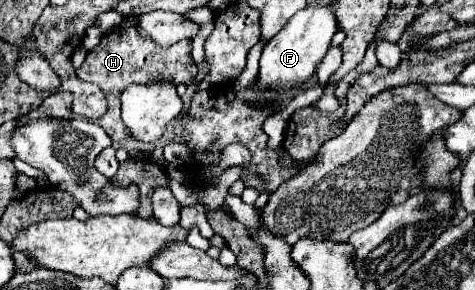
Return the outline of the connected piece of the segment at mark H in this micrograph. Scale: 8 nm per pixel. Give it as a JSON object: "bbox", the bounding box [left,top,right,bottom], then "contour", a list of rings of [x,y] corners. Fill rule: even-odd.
{"bbox":[75,27,197,141],"contour":[[[117,27],[111,33],[105,33],[95,49],[91,49],[79,69],[75,69],[77,77],[83,81],[91,81],[99,85],[105,91],[105,97],[109,101],[107,113],[101,117],[101,127],[107,131],[107,135],[113,141],[125,141],[123,135],[123,123],[121,123],[121,105],[119,97],[121,91],[131,83],[151,83],[155,79],[171,81],[173,85],[185,83],[191,85],[197,75],[197,65],[191,57],[191,41],[183,39],[171,47],[157,45],[141,27]]]}

